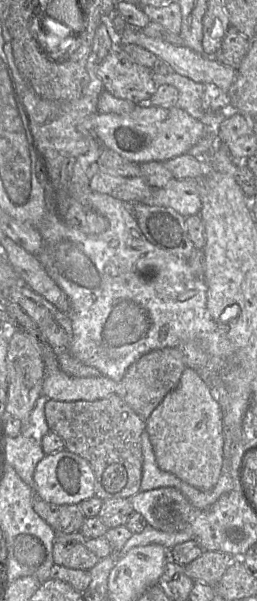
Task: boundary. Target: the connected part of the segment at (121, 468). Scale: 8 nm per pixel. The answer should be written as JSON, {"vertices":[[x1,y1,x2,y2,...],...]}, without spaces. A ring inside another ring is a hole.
{"vertices":[[114,393,106,398,94,400,94,401,61,401,49,399,45,404,45,418,49,430,57,433,65,442,65,449,75,453,85,460,87,460,95,474,95,495,100,497,102,500,107,500,110,498,131,498,140,491,141,481,142,481,142,466,143,466,143,454,142,454,142,444,141,435,146,429,146,420,142,419,117,393]]}

